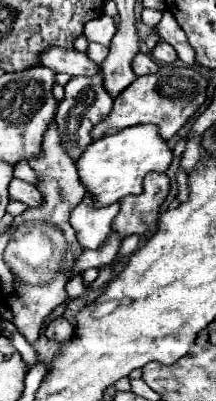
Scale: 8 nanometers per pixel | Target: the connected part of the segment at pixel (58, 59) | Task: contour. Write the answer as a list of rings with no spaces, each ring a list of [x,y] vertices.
[[[46,48],[38,56],[38,64],[50,68],[52,72],[68,74],[68,76],[92,76],[98,72],[98,66],[86,56],[86,52],[66,50],[66,48]]]

